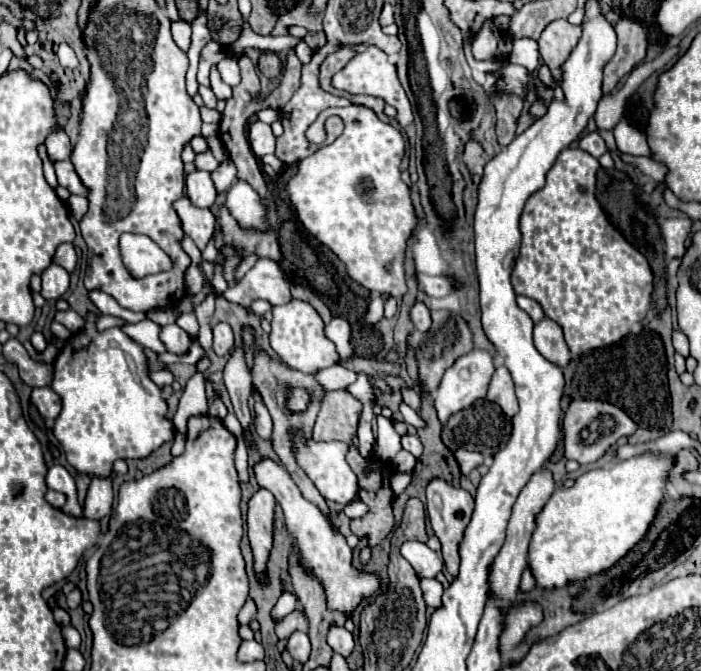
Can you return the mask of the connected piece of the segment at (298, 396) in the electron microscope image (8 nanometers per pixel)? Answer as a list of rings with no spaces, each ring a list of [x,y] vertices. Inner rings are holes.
[[[300,387],[288,389],[286,407],[290,413],[302,413],[308,409],[308,405],[310,405],[310,393],[306,389],[300,389]]]

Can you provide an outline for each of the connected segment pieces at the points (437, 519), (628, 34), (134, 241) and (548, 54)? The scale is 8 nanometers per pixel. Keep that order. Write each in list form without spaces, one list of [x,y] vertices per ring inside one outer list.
[[[434,479],[428,489],[426,489],[426,507],[428,507],[428,517],[430,517],[430,523],[434,527],[434,533],[436,537],[440,539],[442,543],[442,555],[444,555],[444,565],[446,565],[446,571],[456,577],[458,575],[458,567],[460,567],[460,555],[458,555],[458,547],[460,547],[460,541],[462,541],[462,535],[464,535],[464,529],[466,525],[470,523],[470,517],[472,517],[472,511],[474,511],[474,499],[468,491],[460,489],[460,487],[450,487],[446,481],[442,479]]]
[[[620,19],[616,25],[616,31],[618,31],[618,49],[616,49],[614,59],[606,67],[604,95],[614,89],[620,77],[628,75],[638,63],[642,63],[648,49],[646,33],[638,21]]]
[[[124,233],[120,237],[120,253],[128,273],[134,279],[170,269],[170,257],[146,235]]]
[[[558,19],[550,23],[550,27],[546,27],[542,37],[538,39],[538,45],[540,45],[540,57],[550,67],[552,75],[558,75],[554,67],[558,67],[558,63],[562,63],[566,55],[570,55],[574,43],[578,43],[580,33],[582,33],[580,25],[570,25],[566,19]]]

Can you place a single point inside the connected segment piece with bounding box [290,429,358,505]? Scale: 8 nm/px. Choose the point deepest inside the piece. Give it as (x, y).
(323, 461)

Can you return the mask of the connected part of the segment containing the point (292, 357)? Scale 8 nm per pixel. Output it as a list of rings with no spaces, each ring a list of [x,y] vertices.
[[[292,299],[286,305],[278,305],[272,309],[272,331],[270,331],[270,345],[278,353],[278,357],[288,363],[292,369],[298,369],[308,375],[316,375],[320,369],[338,363],[336,347],[324,335],[324,321],[316,313],[316,309],[306,303]]]

